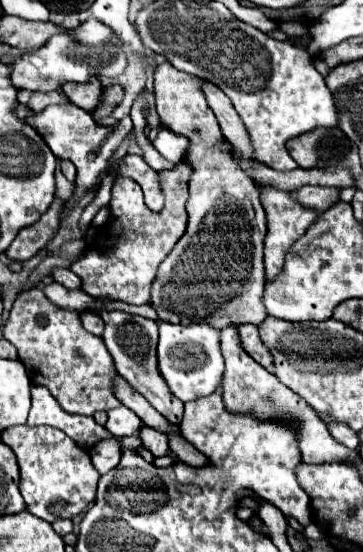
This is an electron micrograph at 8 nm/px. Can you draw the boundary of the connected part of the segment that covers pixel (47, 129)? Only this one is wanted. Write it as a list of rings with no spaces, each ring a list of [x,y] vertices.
[[[73,103],[49,105],[43,113],[35,115],[35,117],[27,117],[25,121],[29,121],[33,127],[37,127],[37,131],[43,135],[43,139],[47,141],[47,145],[51,147],[51,151],[57,157],[69,159],[77,167],[77,179],[75,179],[77,193],[75,193],[75,199],[81,197],[85,193],[85,189],[89,189],[97,183],[97,177],[105,171],[109,157],[113,155],[113,151],[119,147],[119,143],[131,131],[131,117],[124,117],[113,127],[103,127],[103,125],[93,121],[89,111],[85,111],[85,109],[81,109]]]

